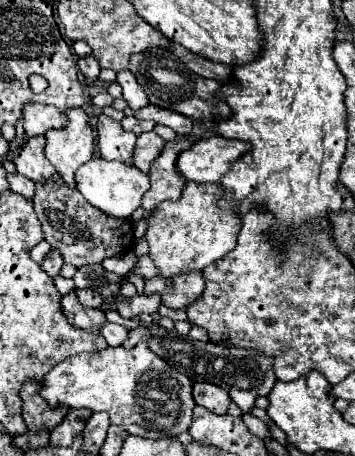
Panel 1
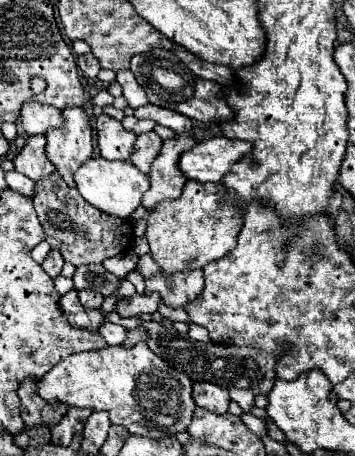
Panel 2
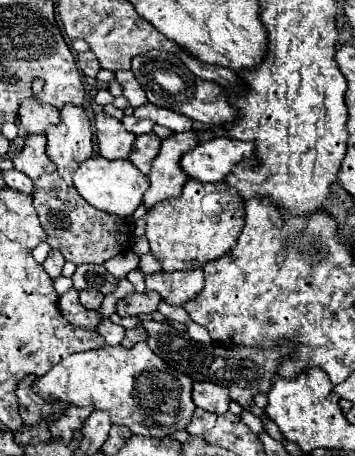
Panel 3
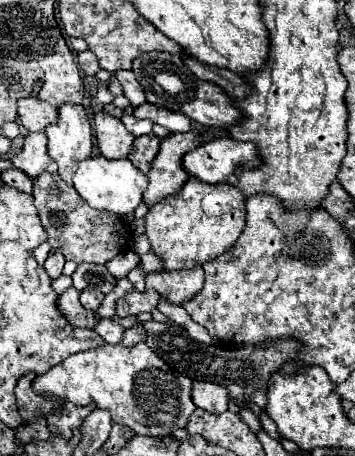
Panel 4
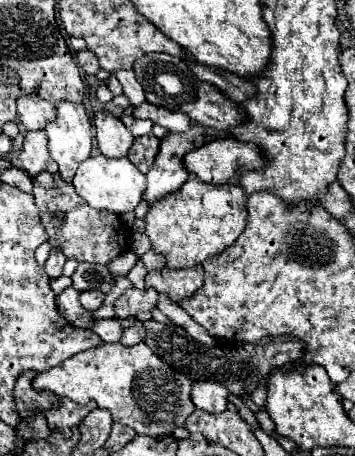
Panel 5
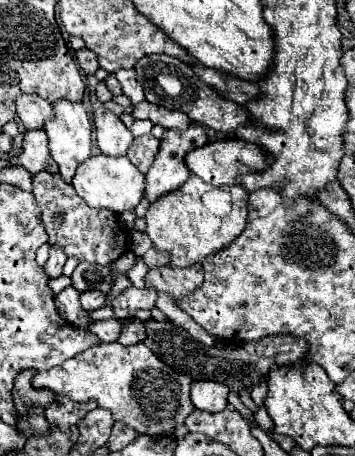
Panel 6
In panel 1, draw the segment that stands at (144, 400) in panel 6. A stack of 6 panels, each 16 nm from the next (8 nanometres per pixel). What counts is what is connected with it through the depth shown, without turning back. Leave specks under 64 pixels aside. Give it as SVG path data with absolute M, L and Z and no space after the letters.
M140 342L132 350L124 350L122 346L116 348L104 348L102 352L96 354L84 354L84 356L72 356L52 372L48 372L44 386L40 394L46 398L46 402L52 408L58 406L68 406L68 408L88 408L92 412L108 412L110 422L114 426L122 426L128 434L142 436L142 438L176 438L178 434L188 432L192 424L192 408L194 408L194 398L192 398L192 382L188 376L180 374L176 368L166 364L162 358L158 358L146 342Z

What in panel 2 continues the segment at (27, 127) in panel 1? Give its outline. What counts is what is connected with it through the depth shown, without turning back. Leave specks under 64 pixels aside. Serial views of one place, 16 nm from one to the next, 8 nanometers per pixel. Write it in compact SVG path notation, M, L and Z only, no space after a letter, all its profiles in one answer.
M26 102L22 106L22 126L28 136L46 134L48 128L58 128L64 124L64 116L58 108L40 102Z

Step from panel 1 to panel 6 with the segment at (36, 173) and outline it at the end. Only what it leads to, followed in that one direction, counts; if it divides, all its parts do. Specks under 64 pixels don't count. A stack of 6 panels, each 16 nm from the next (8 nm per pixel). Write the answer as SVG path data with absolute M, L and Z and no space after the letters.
M28 130L24 134L24 148L18 158L14 158L14 166L26 168L32 176L46 170L58 172L58 164L48 154L48 140L44 130Z

